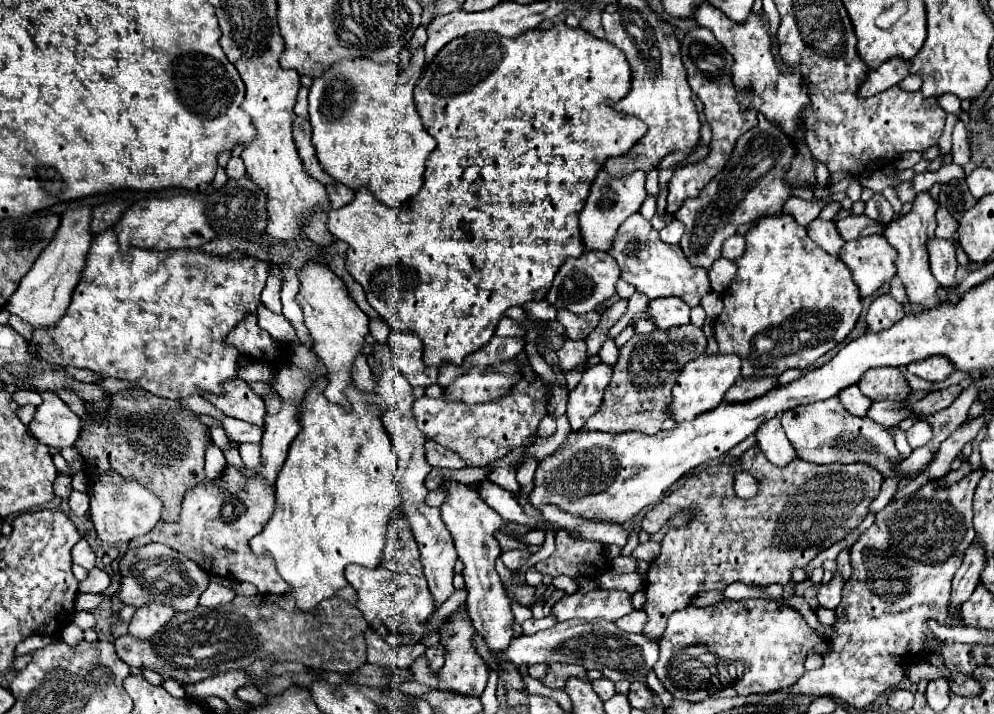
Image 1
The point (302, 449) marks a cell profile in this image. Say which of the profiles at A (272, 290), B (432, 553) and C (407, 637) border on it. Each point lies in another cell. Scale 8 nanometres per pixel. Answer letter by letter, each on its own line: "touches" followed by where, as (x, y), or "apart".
A: apart
B: touches (394, 447)
C: touches (360, 565)

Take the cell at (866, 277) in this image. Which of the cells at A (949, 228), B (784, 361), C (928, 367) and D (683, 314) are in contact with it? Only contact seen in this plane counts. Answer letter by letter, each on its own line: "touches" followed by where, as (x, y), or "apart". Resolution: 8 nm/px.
A: apart
B: touches (852, 276)
C: apart
D: apart

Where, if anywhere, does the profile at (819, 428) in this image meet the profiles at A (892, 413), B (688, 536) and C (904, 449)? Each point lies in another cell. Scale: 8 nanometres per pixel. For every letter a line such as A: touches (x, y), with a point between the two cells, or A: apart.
A: touches (876, 422)
B: touches (844, 463)
C: touches (897, 449)

